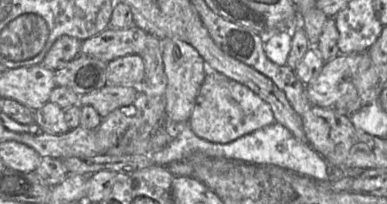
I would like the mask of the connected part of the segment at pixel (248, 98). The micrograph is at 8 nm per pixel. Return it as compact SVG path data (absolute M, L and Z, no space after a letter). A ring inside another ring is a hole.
M208 70L188 120L193 133L209 142L226 144L274 123L271 107L248 87Z

